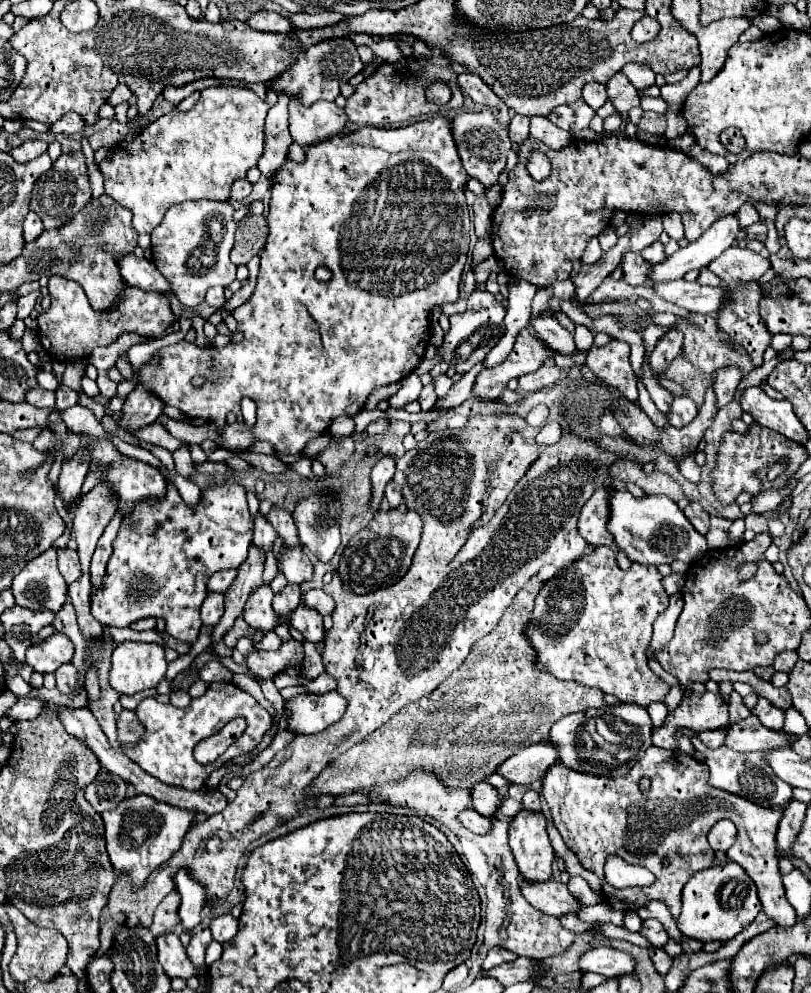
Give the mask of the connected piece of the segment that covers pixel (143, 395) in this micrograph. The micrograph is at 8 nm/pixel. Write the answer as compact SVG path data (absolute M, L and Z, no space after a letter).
M138 383L136 389L126 397L124 403L124 417L120 421L120 427L130 431L148 423L154 423L162 411L164 411L164 401L154 395L146 385Z

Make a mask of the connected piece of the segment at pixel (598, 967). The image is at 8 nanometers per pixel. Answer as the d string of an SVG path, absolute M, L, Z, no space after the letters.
M600 947L600 949L590 949L582 955L580 969L592 971L604 977L618 977L618 975L634 973L636 961L626 951L618 951L612 947Z

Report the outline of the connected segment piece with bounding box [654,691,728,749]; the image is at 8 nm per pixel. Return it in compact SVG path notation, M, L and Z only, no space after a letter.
M690 693L690 695L684 695L680 705L668 713L664 725L654 731L654 745L665 749L674 749L677 744L677 739L674 738L674 734L678 729L692 729L696 733L700 731L706 731L706 729L720 729L720 727L728 727L728 705L722 701L722 695L720 693Z

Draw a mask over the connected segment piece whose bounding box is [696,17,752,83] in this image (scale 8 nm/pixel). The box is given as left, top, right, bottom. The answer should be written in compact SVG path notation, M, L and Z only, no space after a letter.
M734 17L734 19L714 21L696 33L698 43L700 43L700 51L702 51L702 63L700 63L702 77L700 77L700 81L704 81L704 83L710 81L722 69L730 45L738 43L738 37L750 25L752 25L750 19Z

